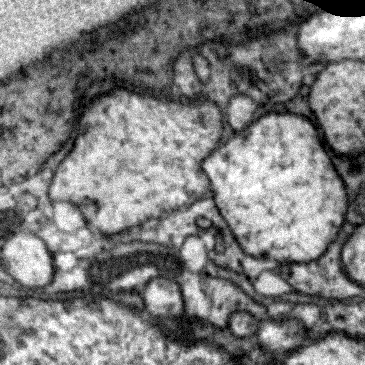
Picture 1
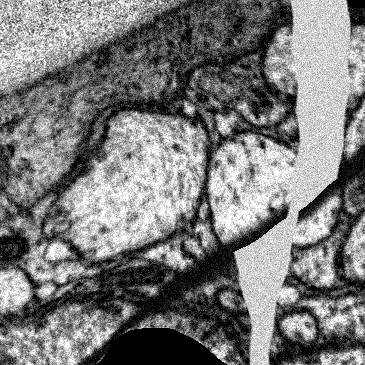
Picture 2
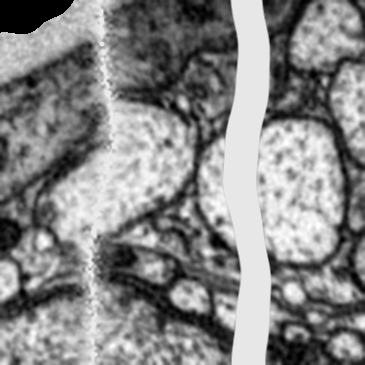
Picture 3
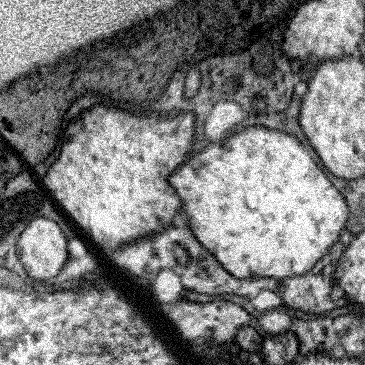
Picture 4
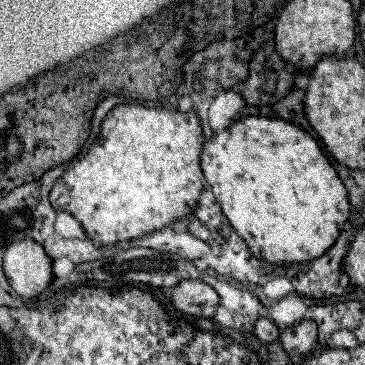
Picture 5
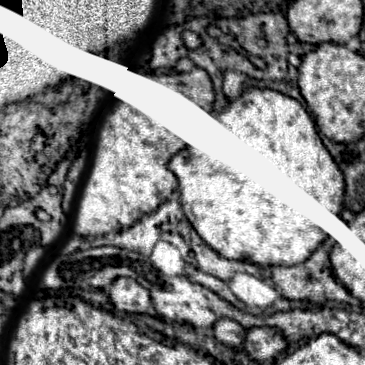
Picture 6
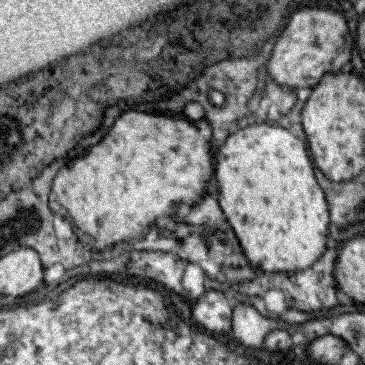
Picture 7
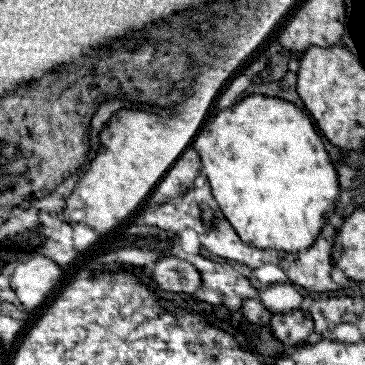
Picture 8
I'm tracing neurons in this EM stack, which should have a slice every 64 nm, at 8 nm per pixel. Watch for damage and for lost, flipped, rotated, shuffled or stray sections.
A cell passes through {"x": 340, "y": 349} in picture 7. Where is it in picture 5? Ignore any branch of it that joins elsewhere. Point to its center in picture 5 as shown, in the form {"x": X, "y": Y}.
{"x": 302, "y": 338}

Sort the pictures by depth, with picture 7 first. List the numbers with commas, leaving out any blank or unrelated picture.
7, 3, 2, 5, 8, 4, 1, 6

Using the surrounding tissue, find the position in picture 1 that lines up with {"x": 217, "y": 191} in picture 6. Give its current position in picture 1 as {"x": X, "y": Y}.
{"x": 250, "y": 191}

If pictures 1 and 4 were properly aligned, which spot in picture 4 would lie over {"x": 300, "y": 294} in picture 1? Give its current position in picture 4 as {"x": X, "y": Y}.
{"x": 291, "y": 307}

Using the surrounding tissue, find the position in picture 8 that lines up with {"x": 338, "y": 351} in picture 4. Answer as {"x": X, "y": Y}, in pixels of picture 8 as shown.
{"x": 352, "y": 332}

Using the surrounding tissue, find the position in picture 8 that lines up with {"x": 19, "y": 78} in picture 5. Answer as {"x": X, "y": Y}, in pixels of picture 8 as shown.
{"x": 16, "y": 82}

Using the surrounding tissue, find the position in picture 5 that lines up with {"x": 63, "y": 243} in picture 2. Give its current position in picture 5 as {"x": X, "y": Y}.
{"x": 67, "y": 219}

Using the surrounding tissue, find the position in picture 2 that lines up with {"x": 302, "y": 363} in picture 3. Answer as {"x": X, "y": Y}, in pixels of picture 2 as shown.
{"x": 245, "y": 333}

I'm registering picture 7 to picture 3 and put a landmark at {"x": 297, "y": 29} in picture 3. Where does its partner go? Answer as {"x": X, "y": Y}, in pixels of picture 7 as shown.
{"x": 285, "y": 37}

